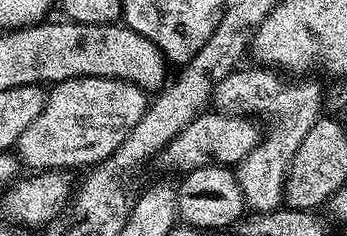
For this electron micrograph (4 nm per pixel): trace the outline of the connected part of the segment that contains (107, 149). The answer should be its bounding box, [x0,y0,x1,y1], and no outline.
[16,78,146,172]

